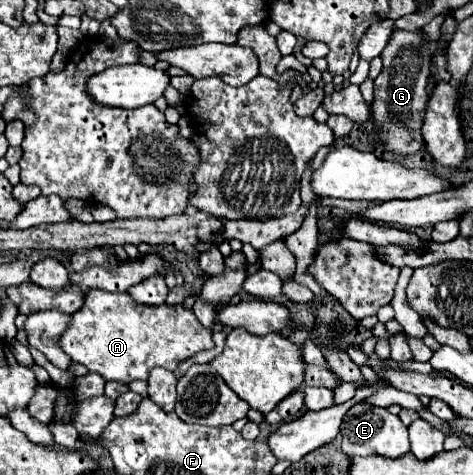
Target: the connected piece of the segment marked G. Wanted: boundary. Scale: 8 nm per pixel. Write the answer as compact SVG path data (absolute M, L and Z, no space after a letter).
M447 17L441 25L441 39L429 41L419 31L399 31L395 29L387 47L383 49L383 71L375 79L375 99L371 103L373 107L373 123L379 129L379 137L385 143L385 147L393 153L411 155L423 147L423 135L421 135L421 115L425 111L425 103L429 99L427 85L431 77L431 59L433 51L437 51L441 45L449 43L453 33L457 31L457 19Z

